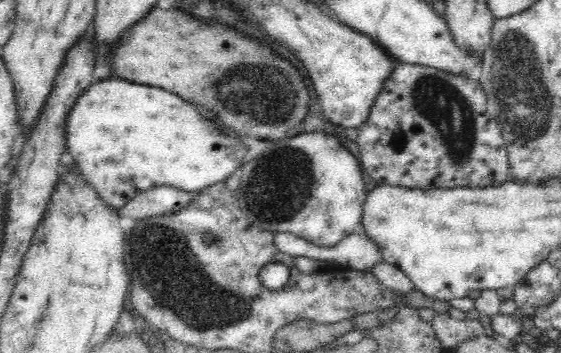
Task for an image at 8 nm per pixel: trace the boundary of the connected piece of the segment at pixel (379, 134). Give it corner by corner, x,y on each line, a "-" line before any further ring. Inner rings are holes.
398,61
382,84
366,120
356,130
361,170
378,185
422,190
482,188
502,184
509,179
506,143
498,123
488,114
486,94
481,83
473,82
465,75

